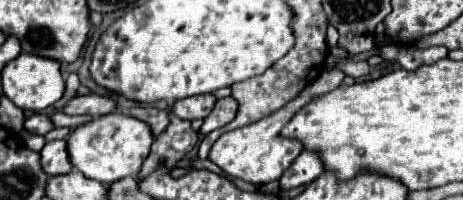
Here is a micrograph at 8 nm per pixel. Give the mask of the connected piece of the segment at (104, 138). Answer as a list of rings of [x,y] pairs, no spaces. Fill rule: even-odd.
[[[118,112],[94,118],[92,122],[78,126],[68,136],[68,154],[74,168],[84,172],[84,176],[98,180],[102,184],[114,184],[126,176],[136,176],[140,172],[144,160],[148,158],[154,134],[148,124],[138,118],[122,116]]]

